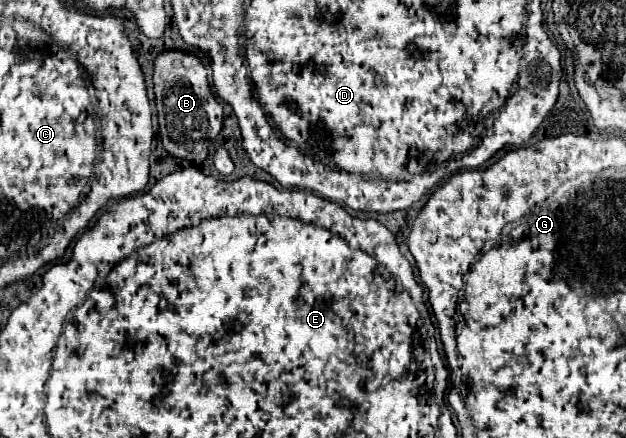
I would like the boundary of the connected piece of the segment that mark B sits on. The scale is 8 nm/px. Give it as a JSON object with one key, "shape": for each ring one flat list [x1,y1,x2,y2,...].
{"shape":[[166,49,154,59,154,93,164,149,178,159,204,161,212,155,214,141,222,129,222,105,208,85,208,73,200,57,182,49]]}

